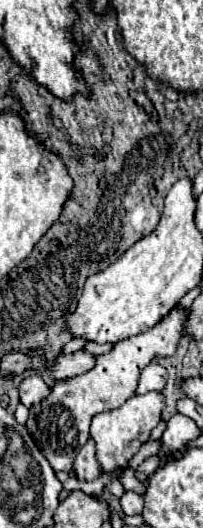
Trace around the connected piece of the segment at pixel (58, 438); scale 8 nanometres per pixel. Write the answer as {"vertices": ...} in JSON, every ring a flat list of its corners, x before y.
{"vertices":[[175,307,147,333,119,341,113,351,97,357,97,365,91,371,55,385,51,389,51,395,31,409,35,417,27,419,27,429,55,471,65,471,69,473,69,477,75,477,73,457,77,455,77,449,81,449,81,445,85,445,85,441,89,439,91,419,103,411,117,409,131,395,135,395,139,375,155,355,169,357,175,353,179,337,183,335,185,317,187,311]]}

